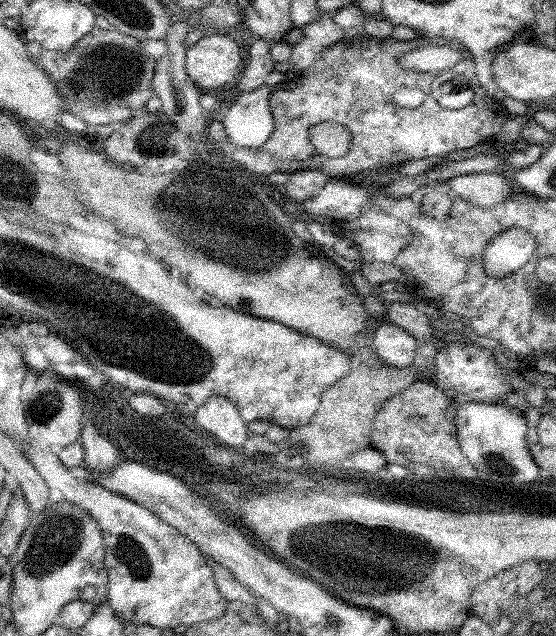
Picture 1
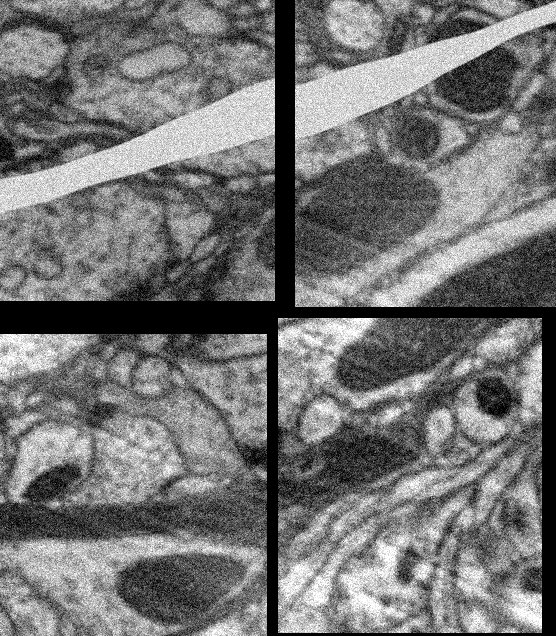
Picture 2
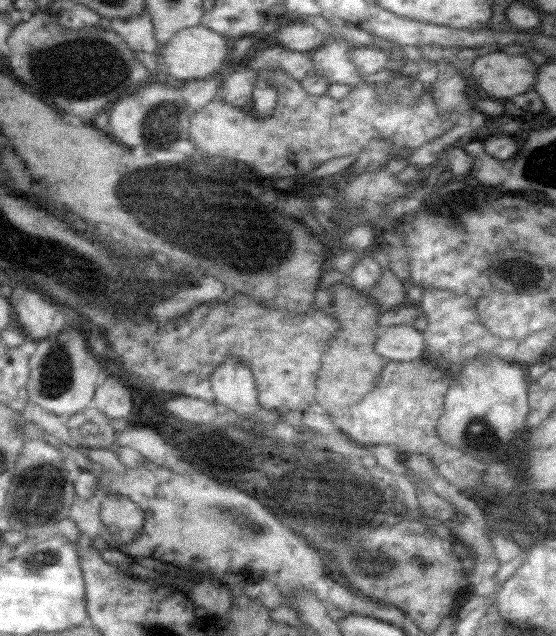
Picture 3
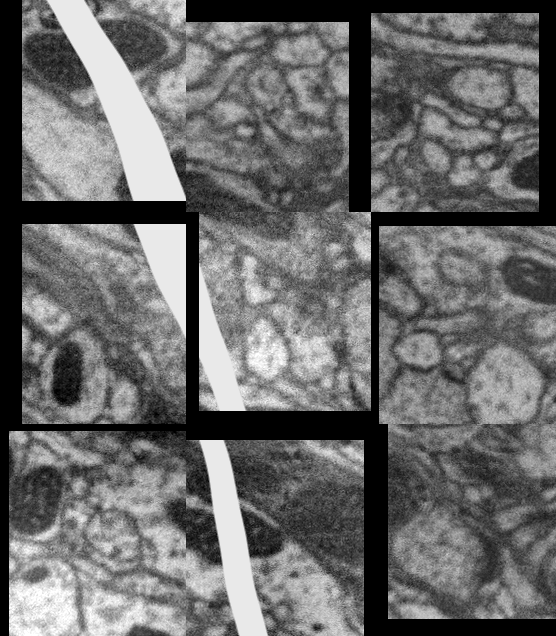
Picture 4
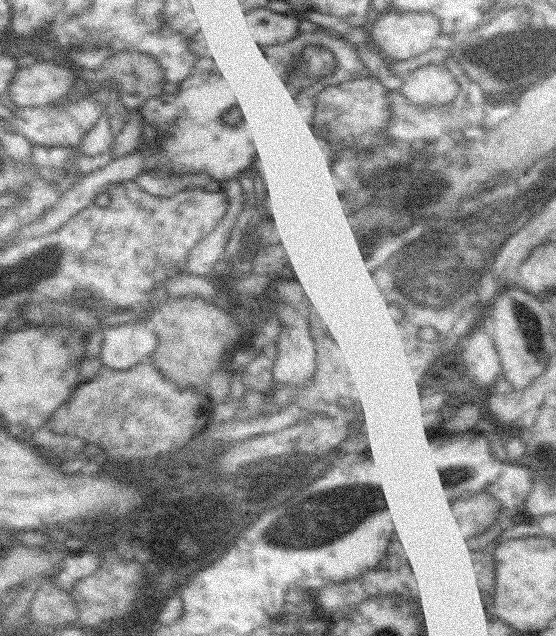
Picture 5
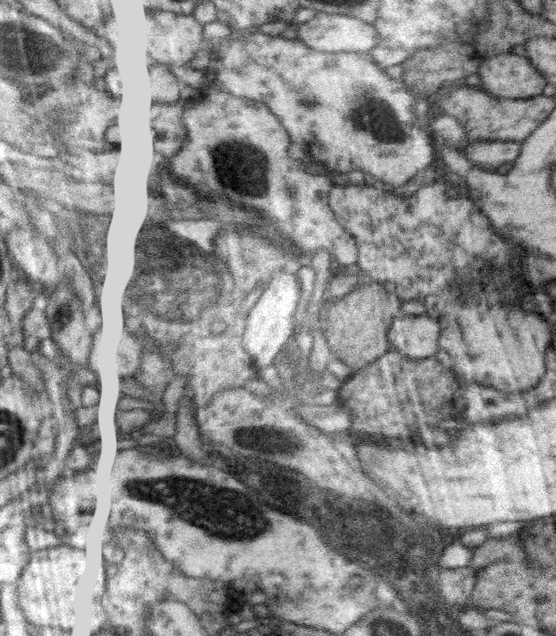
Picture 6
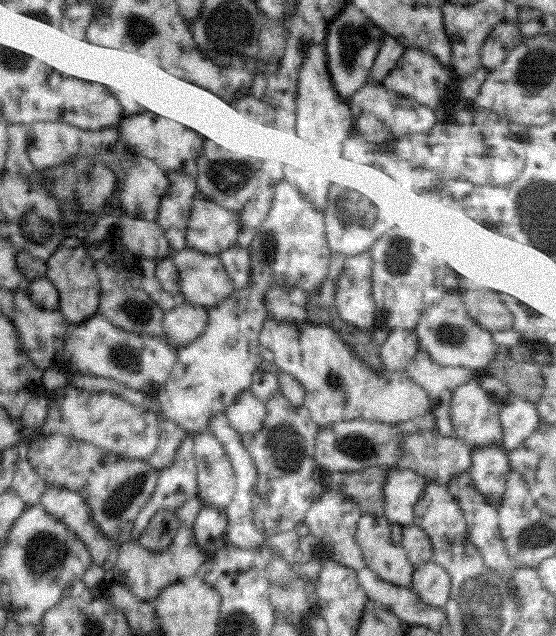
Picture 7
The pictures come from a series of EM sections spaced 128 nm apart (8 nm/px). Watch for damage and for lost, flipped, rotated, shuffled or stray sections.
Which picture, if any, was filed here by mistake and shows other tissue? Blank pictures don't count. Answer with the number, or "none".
7

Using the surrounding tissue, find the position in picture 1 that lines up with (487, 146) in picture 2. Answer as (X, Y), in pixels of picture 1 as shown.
(87, 148)

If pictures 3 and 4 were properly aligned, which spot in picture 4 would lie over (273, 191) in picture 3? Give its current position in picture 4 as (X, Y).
(266, 207)

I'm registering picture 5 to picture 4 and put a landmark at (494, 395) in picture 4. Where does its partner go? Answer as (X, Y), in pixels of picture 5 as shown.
(34, 400)

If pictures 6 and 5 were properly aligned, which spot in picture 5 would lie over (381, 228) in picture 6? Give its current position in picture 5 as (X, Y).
(176, 233)

